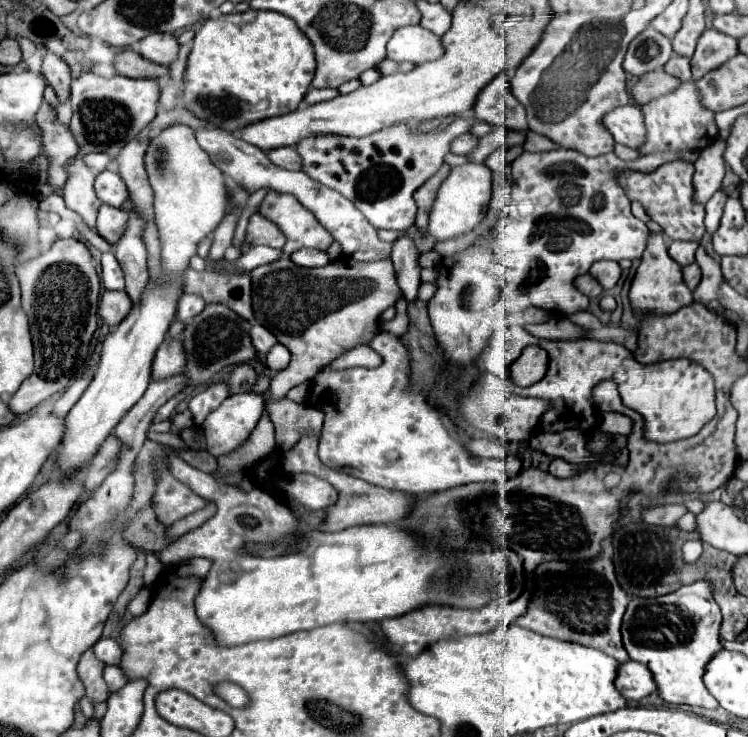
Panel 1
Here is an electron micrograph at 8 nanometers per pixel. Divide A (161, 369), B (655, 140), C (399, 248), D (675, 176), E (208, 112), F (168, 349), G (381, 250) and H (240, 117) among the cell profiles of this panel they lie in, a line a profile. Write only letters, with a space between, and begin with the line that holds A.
A F
B
C
D
E H
G

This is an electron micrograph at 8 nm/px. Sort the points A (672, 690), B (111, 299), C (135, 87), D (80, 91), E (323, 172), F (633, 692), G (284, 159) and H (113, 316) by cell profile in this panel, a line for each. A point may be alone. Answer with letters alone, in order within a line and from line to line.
A
B H
C D
E
F
G

